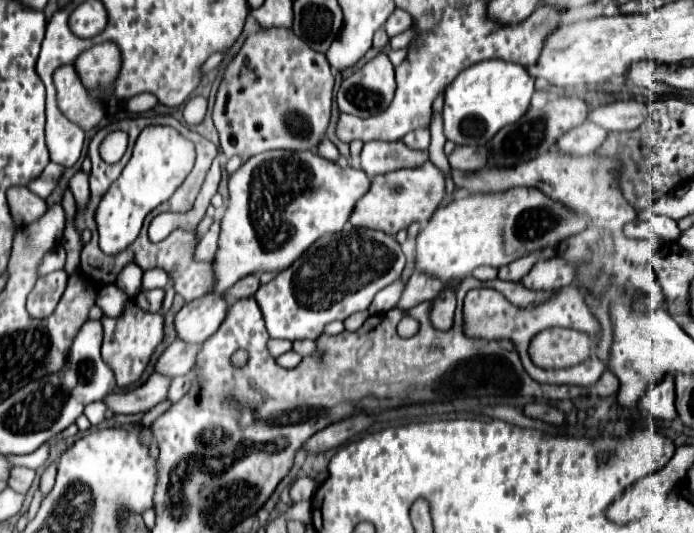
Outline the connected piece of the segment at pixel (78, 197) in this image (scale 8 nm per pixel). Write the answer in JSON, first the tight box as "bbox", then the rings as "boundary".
{"bbox":[69,170,89,204],"boundary":[[[79,170],[79,172],[71,178],[69,188],[71,188],[73,196],[75,196],[75,202],[77,202],[77,204],[85,204],[87,198],[89,198],[89,174],[83,172],[83,170]]]}

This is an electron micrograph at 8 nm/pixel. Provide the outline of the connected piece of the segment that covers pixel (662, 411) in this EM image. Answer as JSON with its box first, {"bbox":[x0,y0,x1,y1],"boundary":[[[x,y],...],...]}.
{"bbox":[645,374,677,420],"boundary":[[[665,374],[665,378],[661,380],[661,390],[659,388],[647,390],[645,410],[653,418],[661,418],[661,420],[673,420],[677,416],[677,410],[675,410],[675,376],[673,374]]]}

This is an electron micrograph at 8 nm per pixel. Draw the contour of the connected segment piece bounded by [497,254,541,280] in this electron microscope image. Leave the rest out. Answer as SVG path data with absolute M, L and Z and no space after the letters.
M529 254L529 256L525 256L525 258L519 258L519 260L503 266L503 268L499 268L497 278L501 278L501 280L521 280L523 274L525 274L525 272L535 264L535 260L539 260L539 258L541 258L539 254Z

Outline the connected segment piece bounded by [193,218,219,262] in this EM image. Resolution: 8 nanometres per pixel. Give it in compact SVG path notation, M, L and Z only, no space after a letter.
M215 218L211 228L207 230L207 234L201 238L201 242L195 248L195 260L197 262L211 262L213 254L217 250L217 238L219 238L219 220Z

